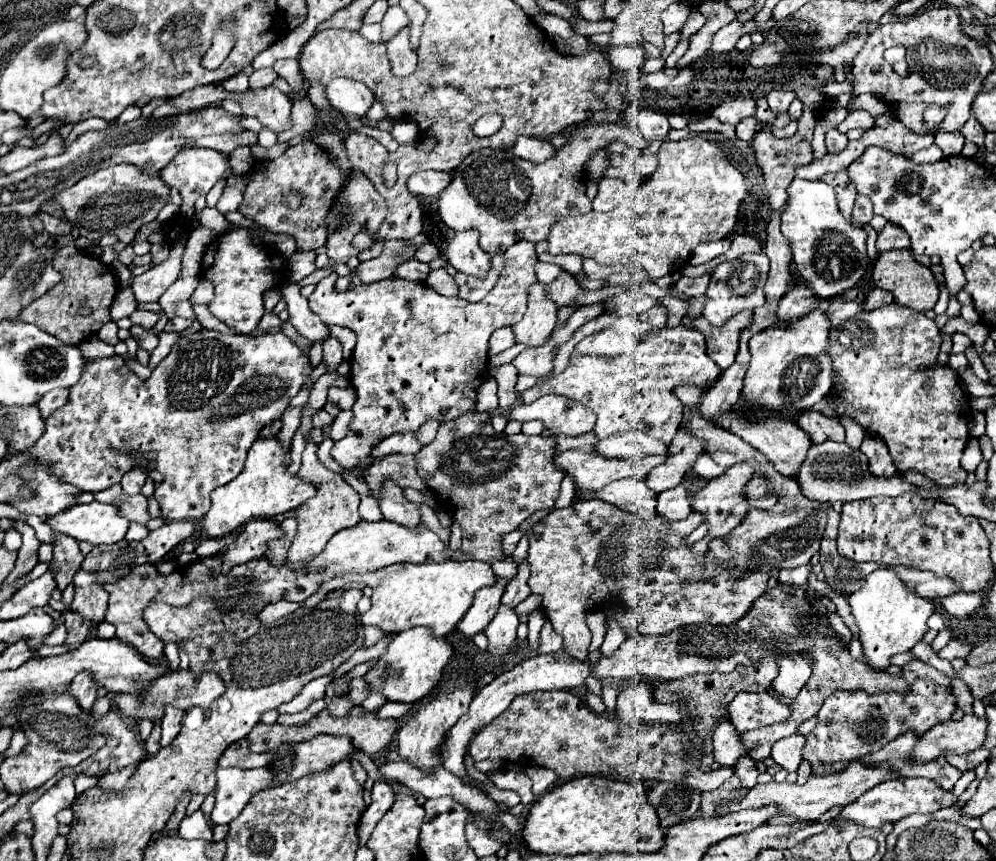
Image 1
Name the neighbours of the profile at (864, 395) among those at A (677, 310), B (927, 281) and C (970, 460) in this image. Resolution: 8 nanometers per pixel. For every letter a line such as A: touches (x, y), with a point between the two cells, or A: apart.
A: apart
B: touches (908, 308)
C: touches (961, 456)

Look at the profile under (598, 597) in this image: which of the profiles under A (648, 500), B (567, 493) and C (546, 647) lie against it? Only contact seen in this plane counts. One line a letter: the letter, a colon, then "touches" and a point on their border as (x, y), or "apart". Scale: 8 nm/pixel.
A: touches (625, 510)
B: touches (565, 506)
C: touches (556, 632)

